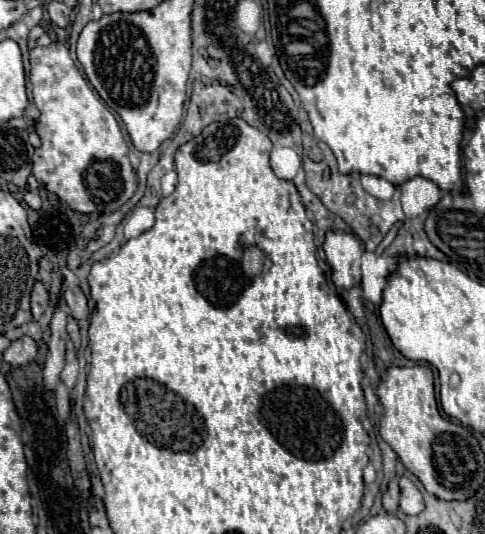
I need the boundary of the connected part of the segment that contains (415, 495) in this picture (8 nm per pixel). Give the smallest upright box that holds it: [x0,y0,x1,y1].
[400,478,424,516]

